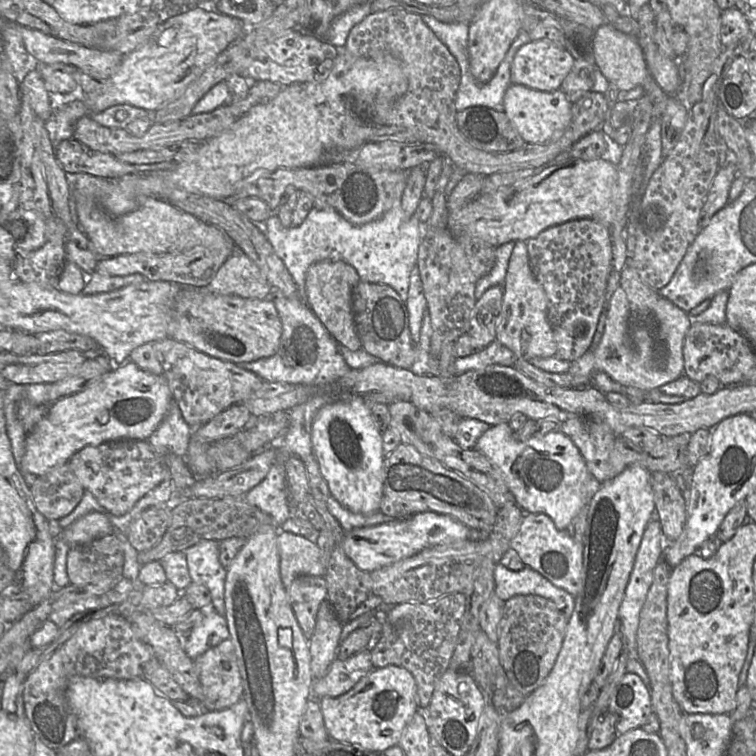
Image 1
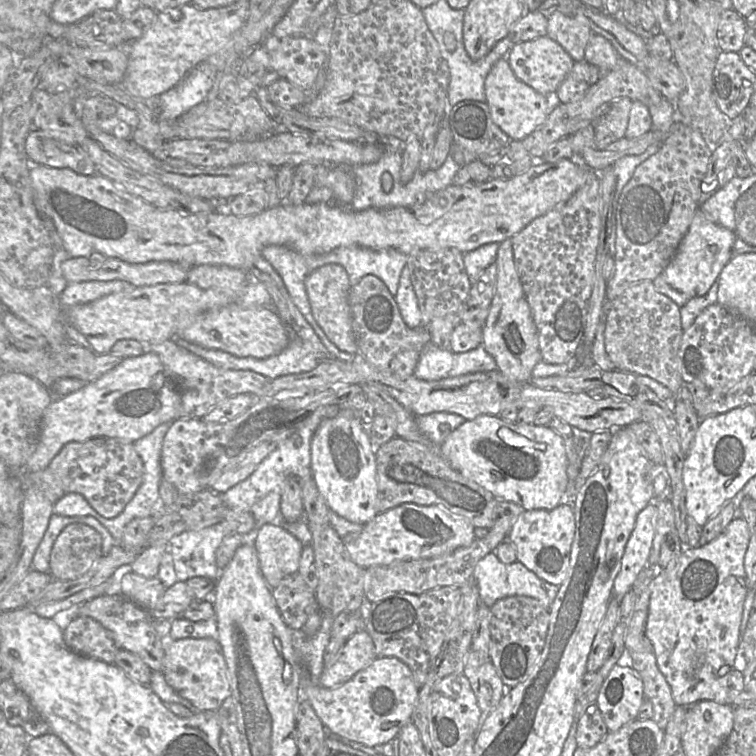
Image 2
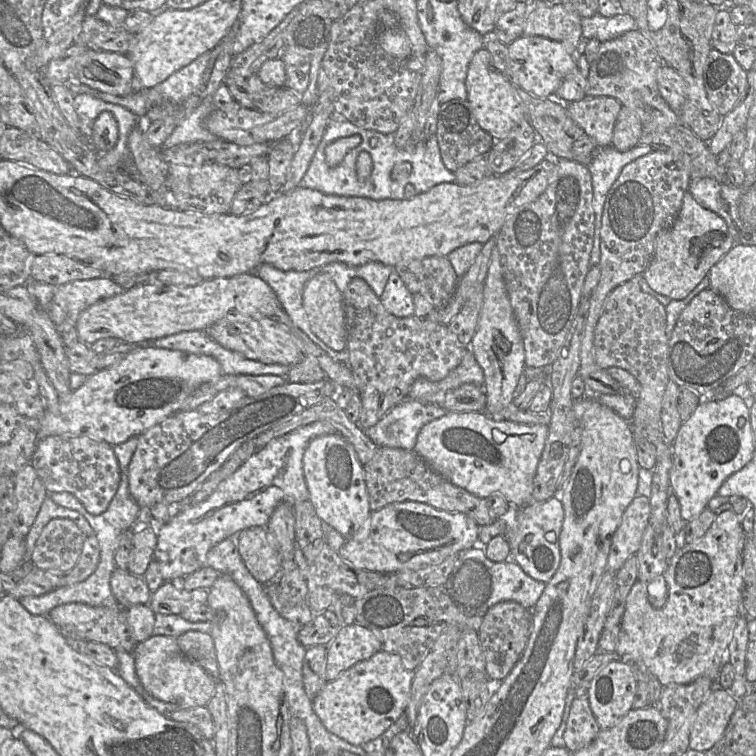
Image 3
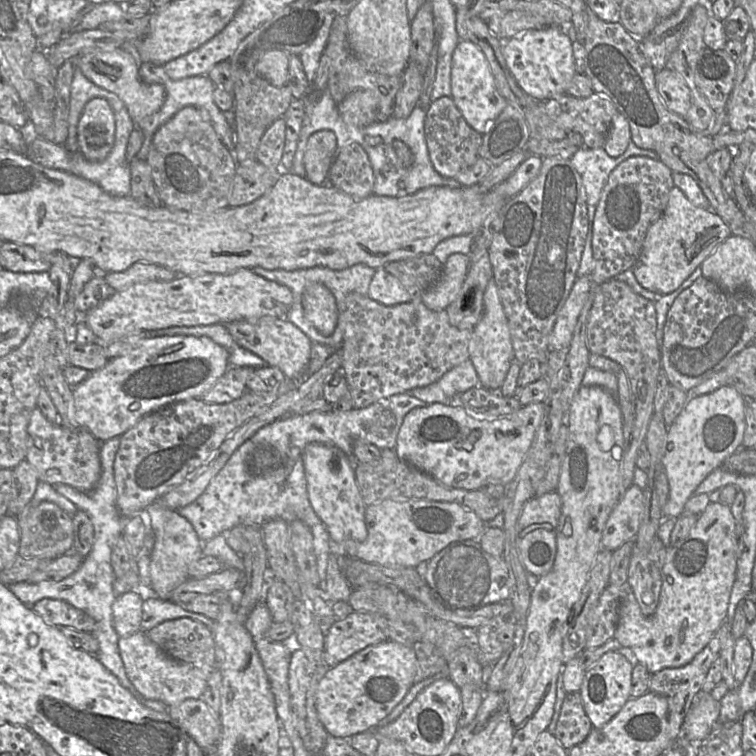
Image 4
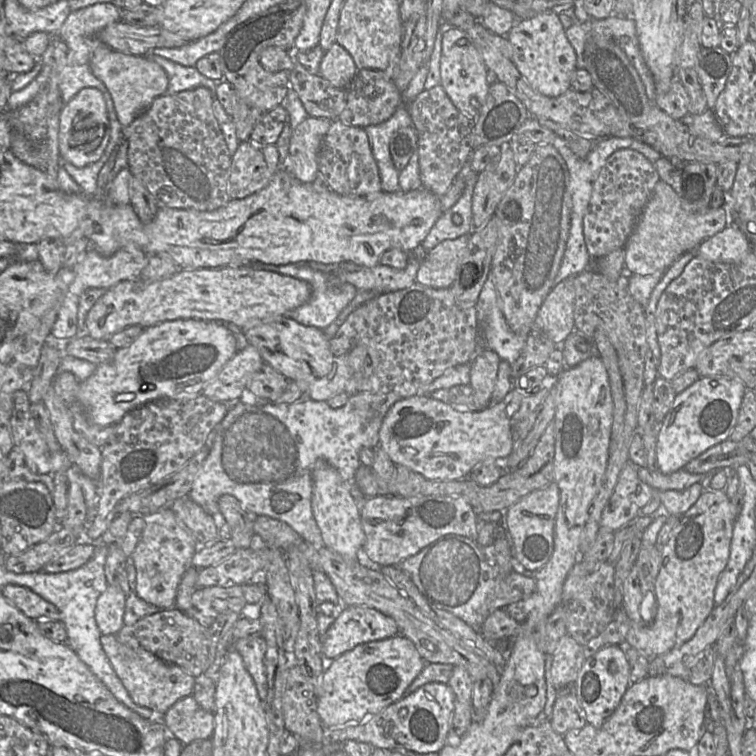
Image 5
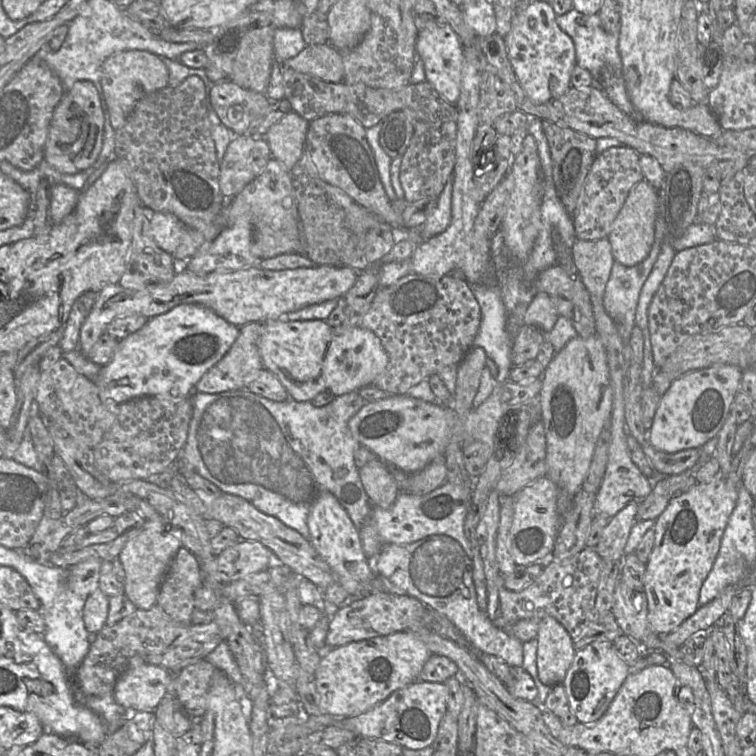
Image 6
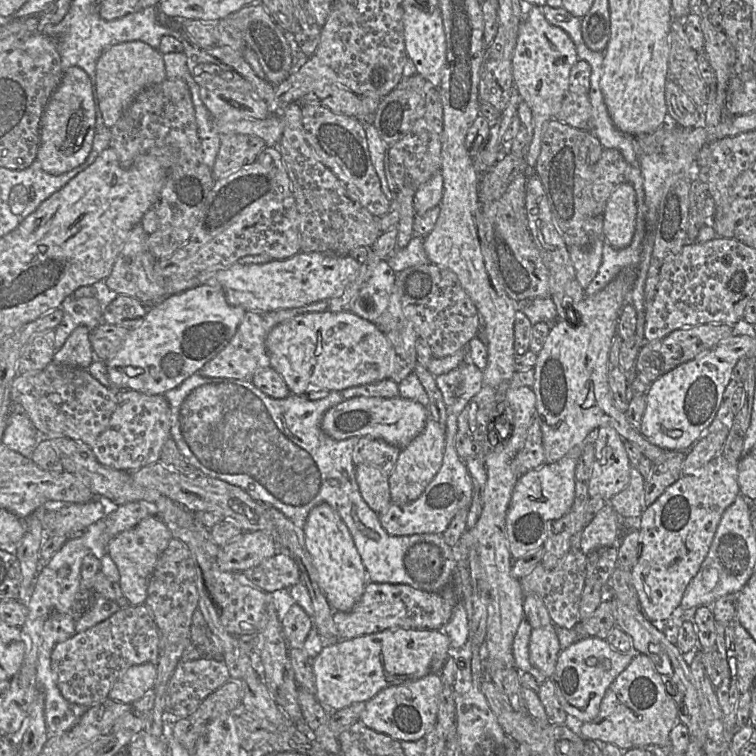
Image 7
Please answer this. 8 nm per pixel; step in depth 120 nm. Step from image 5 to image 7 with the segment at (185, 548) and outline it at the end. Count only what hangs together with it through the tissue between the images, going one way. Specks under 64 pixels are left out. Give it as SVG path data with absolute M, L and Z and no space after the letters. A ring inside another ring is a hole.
M148 516L133 528L119 533L108 542L106 553L112 558L119 570L119 585L128 604L144 604L149 579L159 556L166 549L172 537L171 531L159 517Z

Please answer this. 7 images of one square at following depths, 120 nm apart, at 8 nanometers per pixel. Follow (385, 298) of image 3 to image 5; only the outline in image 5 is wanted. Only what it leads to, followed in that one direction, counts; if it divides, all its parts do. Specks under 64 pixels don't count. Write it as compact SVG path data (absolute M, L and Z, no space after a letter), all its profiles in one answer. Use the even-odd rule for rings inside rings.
M408 252L408 263L404 269L396 269L378 263L373 267L361 268L359 271L332 273L342 281L351 283L358 290L379 293L402 290L416 282L420 260Z

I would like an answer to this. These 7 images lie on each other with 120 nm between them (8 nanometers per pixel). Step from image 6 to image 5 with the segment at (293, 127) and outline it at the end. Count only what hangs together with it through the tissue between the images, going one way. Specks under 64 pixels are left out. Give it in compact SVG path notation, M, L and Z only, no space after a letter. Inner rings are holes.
M308 117L291 134L289 154L283 164L293 177L311 184L319 176L318 153L332 120Z

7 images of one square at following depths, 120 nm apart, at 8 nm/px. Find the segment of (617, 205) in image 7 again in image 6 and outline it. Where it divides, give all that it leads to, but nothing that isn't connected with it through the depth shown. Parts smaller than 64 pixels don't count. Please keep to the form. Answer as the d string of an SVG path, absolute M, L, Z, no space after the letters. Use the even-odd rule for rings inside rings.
M645 180L635 184L629 191L607 237L616 261L631 267L641 263L649 255L654 243L657 212L657 190Z

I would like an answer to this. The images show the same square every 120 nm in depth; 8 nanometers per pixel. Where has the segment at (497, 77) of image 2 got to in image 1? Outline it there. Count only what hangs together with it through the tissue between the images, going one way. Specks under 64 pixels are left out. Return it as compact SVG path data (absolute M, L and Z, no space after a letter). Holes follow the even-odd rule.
M511 83L504 99L504 113L526 143L545 143L560 136L571 122L572 102L563 91L544 92Z

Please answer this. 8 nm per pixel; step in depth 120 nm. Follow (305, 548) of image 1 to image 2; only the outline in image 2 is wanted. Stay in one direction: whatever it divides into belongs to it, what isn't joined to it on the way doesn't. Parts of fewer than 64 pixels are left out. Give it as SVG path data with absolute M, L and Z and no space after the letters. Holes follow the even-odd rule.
M263 524L247 535L257 551L263 577L275 588L287 576L298 573L304 546L283 526Z

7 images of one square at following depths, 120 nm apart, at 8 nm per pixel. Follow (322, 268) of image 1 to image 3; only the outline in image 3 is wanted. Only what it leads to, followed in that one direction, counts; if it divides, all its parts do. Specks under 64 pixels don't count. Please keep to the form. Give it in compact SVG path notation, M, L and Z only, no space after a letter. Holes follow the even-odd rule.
M318 273L306 282L303 289L303 306L314 332L332 349L343 350L347 346L343 293L329 274Z

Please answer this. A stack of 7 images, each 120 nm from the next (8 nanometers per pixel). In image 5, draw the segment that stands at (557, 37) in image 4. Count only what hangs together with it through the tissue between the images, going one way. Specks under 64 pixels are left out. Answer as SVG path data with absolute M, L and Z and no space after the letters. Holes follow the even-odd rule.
M546 11L518 19L505 37L511 45L512 62L533 91L556 99L571 89L572 77L577 70L576 53L558 14Z

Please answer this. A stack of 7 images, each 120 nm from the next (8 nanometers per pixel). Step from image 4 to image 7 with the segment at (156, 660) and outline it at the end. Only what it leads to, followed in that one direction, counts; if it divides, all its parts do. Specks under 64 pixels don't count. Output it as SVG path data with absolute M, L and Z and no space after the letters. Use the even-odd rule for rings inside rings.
M152 663L132 665L116 680L108 697L133 704L153 689L156 677L157 669Z

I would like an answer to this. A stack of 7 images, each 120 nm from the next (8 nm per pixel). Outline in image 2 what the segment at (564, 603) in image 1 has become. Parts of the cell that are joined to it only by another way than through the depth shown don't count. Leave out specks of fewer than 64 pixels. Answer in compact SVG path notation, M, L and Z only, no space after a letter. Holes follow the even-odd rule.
M493 552L487 554L476 564L473 580L475 581L481 603L488 607L506 597L525 596L538 600L544 608L549 609L559 588L559 586L540 579L518 560L512 564L502 563Z

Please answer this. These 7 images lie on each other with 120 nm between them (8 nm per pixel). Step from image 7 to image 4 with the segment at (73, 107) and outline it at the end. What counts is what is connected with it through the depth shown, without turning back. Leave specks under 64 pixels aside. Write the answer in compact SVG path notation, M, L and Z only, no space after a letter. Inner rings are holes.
M93 98L85 105L77 124L78 152L89 161L104 159L115 140L115 118L107 100Z

